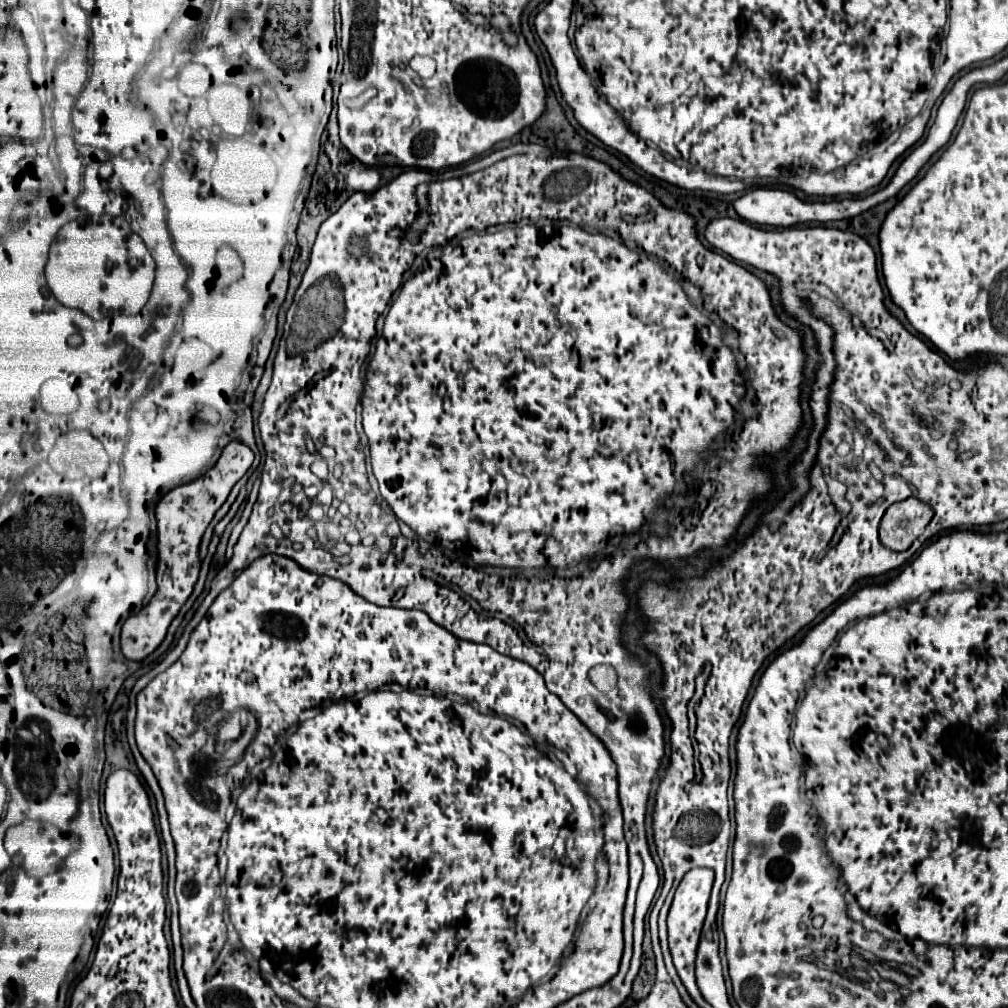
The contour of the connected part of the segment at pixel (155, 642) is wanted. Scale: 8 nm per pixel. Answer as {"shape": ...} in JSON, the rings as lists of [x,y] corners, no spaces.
{"shape":[[[231,440],[217,464],[197,480],[177,486],[171,492],[167,492],[155,506],[155,518],[157,518],[157,592],[151,598],[151,602],[137,614],[129,616],[121,630],[121,652],[129,660],[143,660],[149,656],[165,638],[167,628],[187,596],[191,594],[197,576],[199,576],[199,542],[201,536],[211,522],[213,514],[219,510],[219,506],[227,500],[233,484],[249,470],[253,464],[253,450],[241,442]]]}

